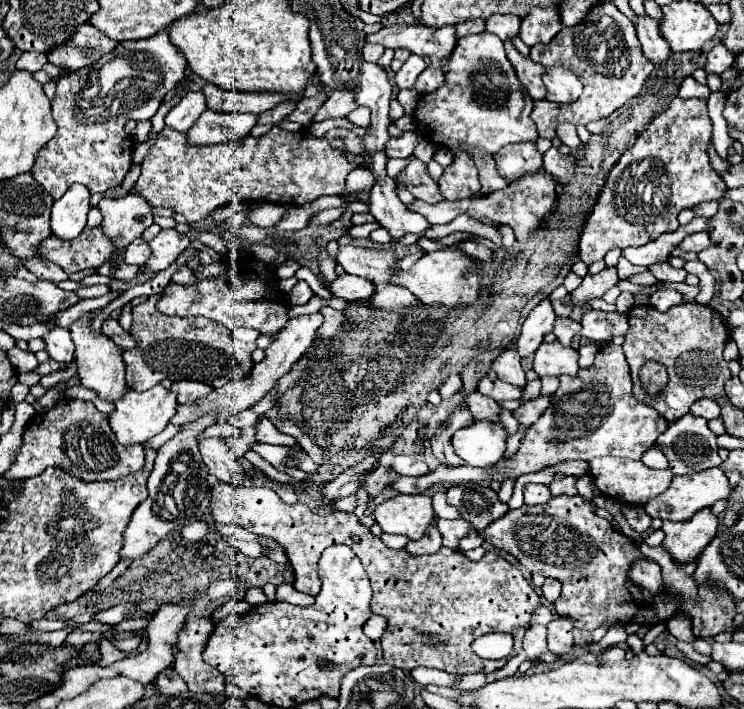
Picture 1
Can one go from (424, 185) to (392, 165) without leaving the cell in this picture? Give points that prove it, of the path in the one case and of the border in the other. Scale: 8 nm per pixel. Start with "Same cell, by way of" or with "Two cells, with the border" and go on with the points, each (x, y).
Two cells, with the border (396, 180), (398, 174), (409, 164), (410, 157)

